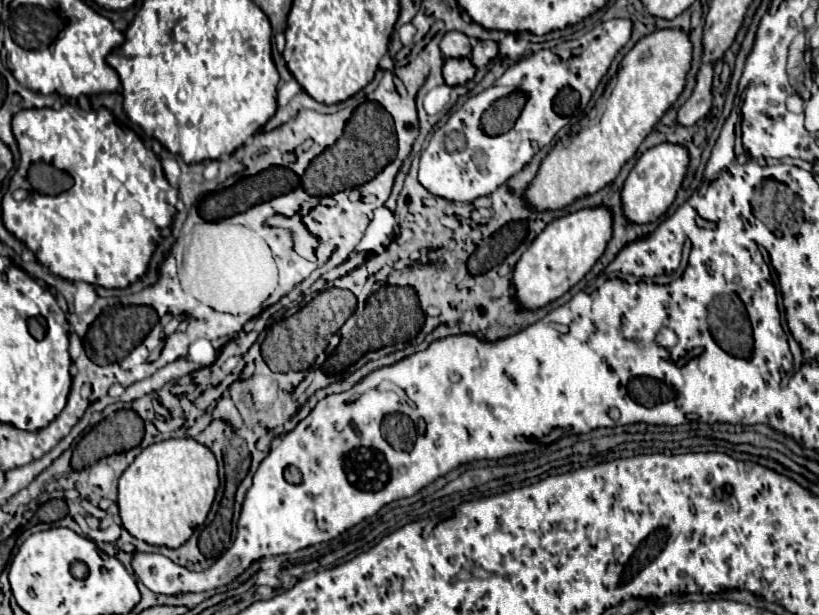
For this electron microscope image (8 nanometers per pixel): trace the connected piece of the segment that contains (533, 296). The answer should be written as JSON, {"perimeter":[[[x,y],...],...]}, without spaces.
{"perimeter":[[[607,208],[579,210],[575,214],[553,220],[523,252],[513,268],[511,286],[515,290],[515,300],[521,308],[539,310],[541,306],[563,296],[571,286],[575,286],[601,258],[607,240],[611,240],[611,212]]]}

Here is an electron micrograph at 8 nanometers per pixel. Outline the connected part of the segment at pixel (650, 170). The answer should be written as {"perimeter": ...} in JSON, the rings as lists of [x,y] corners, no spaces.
{"perimeter":[[[659,144],[655,148],[649,148],[641,156],[641,160],[637,160],[621,190],[623,214],[627,222],[647,224],[647,222],[655,222],[661,214],[665,214],[665,210],[673,204],[677,190],[681,188],[681,182],[687,172],[687,164],[689,164],[687,150],[679,148],[679,144]]]}

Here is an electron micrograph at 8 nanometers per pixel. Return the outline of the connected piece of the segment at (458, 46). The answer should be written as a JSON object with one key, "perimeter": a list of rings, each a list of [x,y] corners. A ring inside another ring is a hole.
{"perimeter":[[[447,32],[441,40],[441,52],[445,58],[467,58],[471,56],[469,38],[463,32]]]}

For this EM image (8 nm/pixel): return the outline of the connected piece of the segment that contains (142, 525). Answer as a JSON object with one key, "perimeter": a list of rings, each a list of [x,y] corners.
{"perimeter":[[[177,438],[177,440],[163,440],[157,444],[147,446],[135,460],[133,464],[123,472],[123,476],[119,478],[119,498],[117,498],[117,506],[121,512],[121,520],[125,530],[151,544],[151,546],[167,546],[167,548],[179,548],[181,544],[185,544],[191,534],[193,528],[197,524],[203,524],[215,492],[219,488],[219,470],[217,470],[217,460],[213,456],[213,452],[199,444],[193,438]]]}

